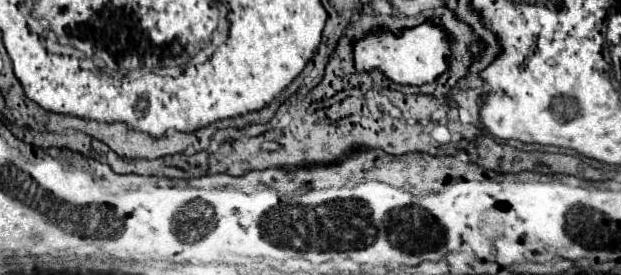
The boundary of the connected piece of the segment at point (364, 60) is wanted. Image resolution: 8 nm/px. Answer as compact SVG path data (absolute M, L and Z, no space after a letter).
M432 22L420 24L412 30L404 30L402 36L380 32L380 34L370 34L354 44L354 60L358 70L380 68L390 80L414 86L422 86L426 82L436 80L448 68L446 62L448 54L450 54L450 42L444 30L440 26L434 26Z

